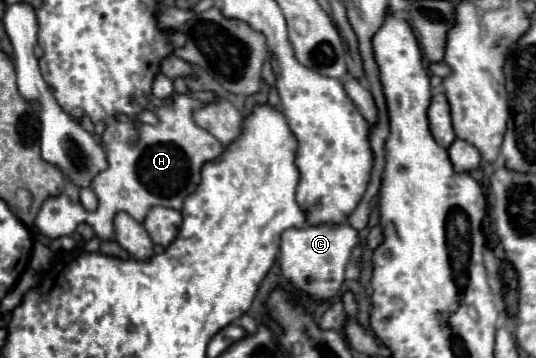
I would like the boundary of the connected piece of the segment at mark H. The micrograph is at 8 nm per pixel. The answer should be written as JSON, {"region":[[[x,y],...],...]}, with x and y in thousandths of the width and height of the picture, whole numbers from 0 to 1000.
{"region":[[[332,263],[325,268],[325,285],[313,291],[313,296],[295,296],[291,302],[291,324],[295,324],[295,346],[265,346],[265,352],[254,352],[250,341],[235,335],[235,341],[224,341],[224,335],[209,335],[194,374],[183,380],[183,402],[190,408],[194,430],[198,430],[198,475],[183,480],[175,497],[172,497],[172,531],[175,542],[183,547],[183,581],[175,592],[164,592],[153,581],[153,570],[142,570],[134,564],[123,542],[108,542],[108,547],[93,547],[82,559],[78,581],[65,612],[65,628],[75,637],[78,654],[86,654],[90,665],[112,665],[112,659],[131,659],[142,631],[149,620],[164,620],[179,659],[187,670],[213,670],[213,631],[209,631],[209,609],[216,592],[239,592],[250,615],[265,620],[265,609],[272,609],[272,587],[280,587],[280,575],[310,575],[310,581],[325,581],[325,587],[336,587],[340,581],[340,564],[347,553],[347,542],[362,536],[369,508],[373,508],[373,469],[381,453],[388,447],[399,447],[414,430],[414,402],[384,363],[377,363],[362,330],[358,330],[358,302],[369,302],[377,296],[377,285],[369,285],[366,274],[358,274],[354,263]]]}

